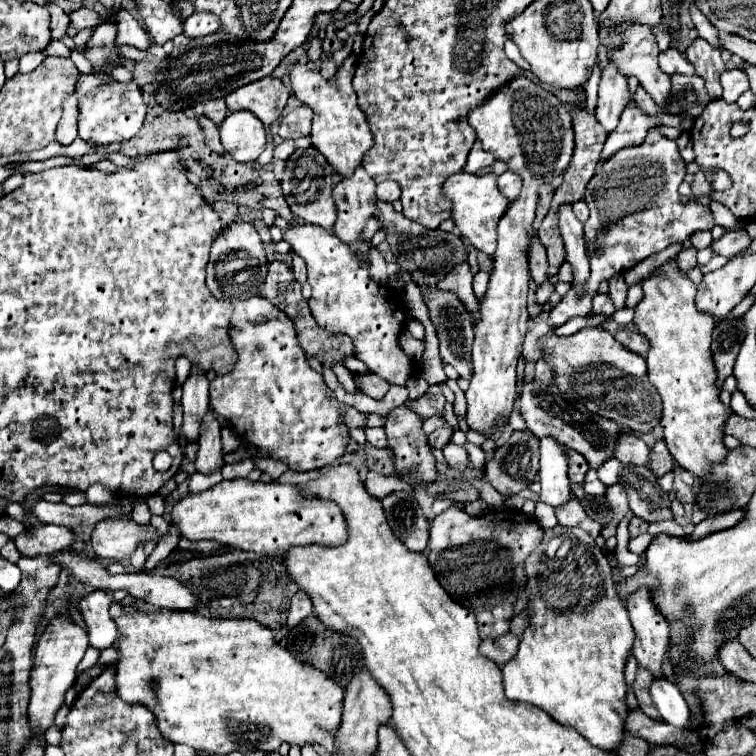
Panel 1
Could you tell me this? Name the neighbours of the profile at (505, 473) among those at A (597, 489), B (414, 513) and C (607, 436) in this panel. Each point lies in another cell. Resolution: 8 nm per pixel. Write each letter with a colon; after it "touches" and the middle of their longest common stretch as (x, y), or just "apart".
A: apart
B: apart
C: touches (533, 432)

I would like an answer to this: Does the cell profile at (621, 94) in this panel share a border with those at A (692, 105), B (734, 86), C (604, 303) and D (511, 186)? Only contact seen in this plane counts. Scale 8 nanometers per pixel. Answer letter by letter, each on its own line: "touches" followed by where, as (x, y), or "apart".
A: apart
B: apart
C: apart
D: apart

